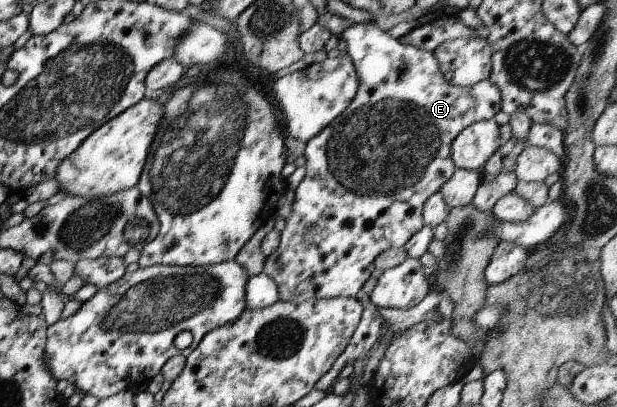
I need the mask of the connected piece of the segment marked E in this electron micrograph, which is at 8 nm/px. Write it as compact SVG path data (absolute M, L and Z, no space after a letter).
M353 22L351 26L347 26L343 30L343 34L339 37L345 42L345 50L349 55L355 74L357 75L357 88L353 100L349 102L349 106L339 115L334 118L319 134L316 134L313 138L310 138L305 143L303 156L305 157L305 174L297 187L294 190L293 204L291 204L291 214L289 218L285 220L285 227L280 232L279 244L276 250L265 257L263 262L262 273L265 276L269 276L277 287L279 300L283 302L299 303L305 300L319 300L335 297L351 297L357 298L363 306L359 322L355 327L355 330L349 337L347 346L343 349L343 352L337 356L337 360L333 362L331 368L319 377L319 380L315 382L314 389L319 391L325 391L334 382L339 371L349 362L349 360L357 360L357 358L368 357L373 351L373 344L377 342L377 338L381 335L381 324L383 318L379 316L377 312L377 306L375 306L368 298L368 296L361 291L361 288L365 281L369 278L369 274L373 272L373 261L378 254L381 254L388 248L402 247L409 238L413 236L422 227L422 206L428 196L431 196L434 192L439 191L439 188L451 178L455 165L449 158L450 144L453 139L461 130L467 125L473 124L477 121L483 121L492 119L500 110L500 92L497 86L493 82L489 82L489 78L476 82L468 87L460 87L449 84L447 80L443 80L439 68L437 68L437 62L433 58L431 52L426 50L419 50L415 46L404 45L396 38L392 38L386 31L379 29L373 22Z

